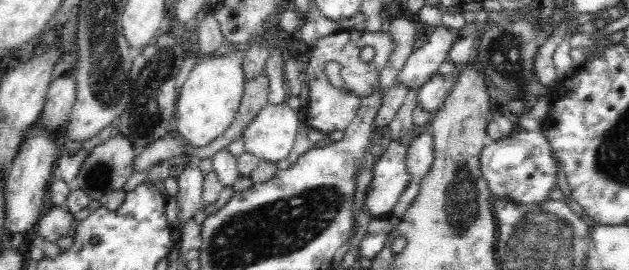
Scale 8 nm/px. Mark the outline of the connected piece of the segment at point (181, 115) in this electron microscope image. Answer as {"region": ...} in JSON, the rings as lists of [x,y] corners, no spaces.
{"region":[[[238,50],[236,54],[224,55],[218,59],[197,61],[188,79],[180,87],[173,117],[176,132],[191,149],[202,149],[210,145],[234,121],[234,115],[240,107],[243,85],[246,83],[241,65],[244,57],[245,53]]]}

